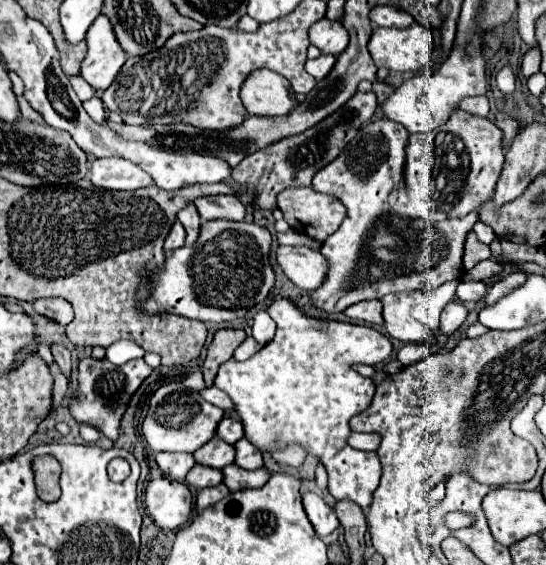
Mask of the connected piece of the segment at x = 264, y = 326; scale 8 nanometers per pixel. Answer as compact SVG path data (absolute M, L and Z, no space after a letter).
M266 311L256 313L254 325L252 325L252 337L254 337L260 345L266 345L268 341L272 341L274 333L276 333L276 323L272 321L272 317L270 317Z

